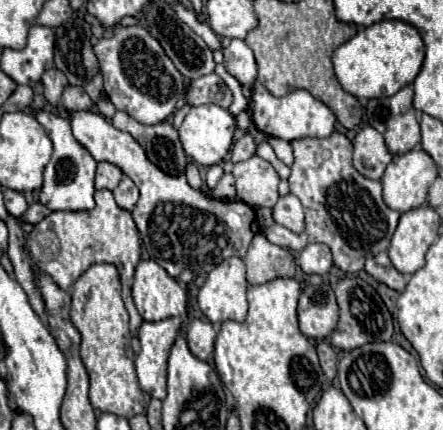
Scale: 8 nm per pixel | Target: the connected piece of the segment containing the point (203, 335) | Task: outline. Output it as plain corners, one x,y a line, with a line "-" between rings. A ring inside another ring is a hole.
191,320
187,326
187,342
189,342
189,350
199,358
199,360
207,360
209,354
213,352
213,342
215,342
215,328
211,322
205,320

